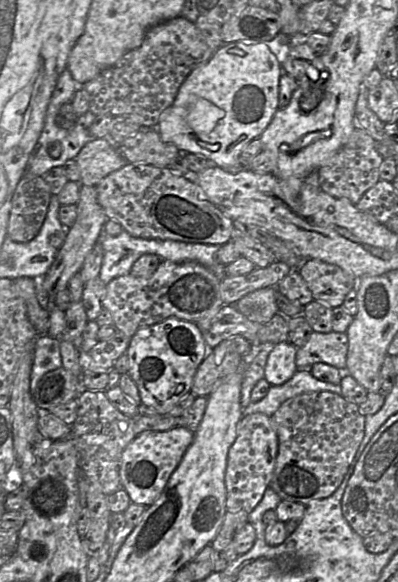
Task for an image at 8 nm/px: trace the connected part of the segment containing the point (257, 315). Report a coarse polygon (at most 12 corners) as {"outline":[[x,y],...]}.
{"outline":[[276,287],[245,295],[236,309],[267,323],[278,313]]}

